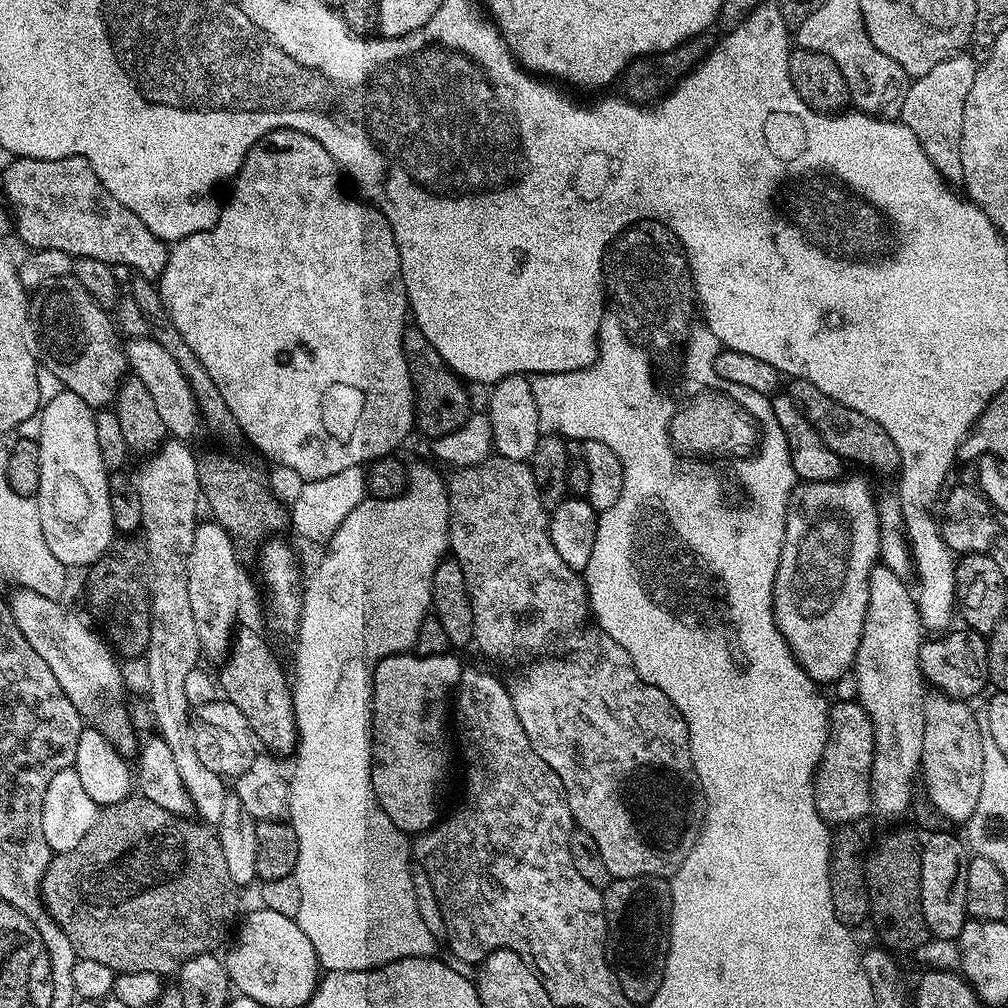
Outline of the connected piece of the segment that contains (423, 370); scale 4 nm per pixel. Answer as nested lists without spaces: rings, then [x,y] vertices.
[[[408,326],[404,329],[404,357],[412,379],[415,427],[421,428],[429,438],[446,436],[457,431],[470,415],[468,392],[463,388],[465,385],[461,377],[448,367],[438,350],[434,350],[426,334],[422,334],[418,327]]]

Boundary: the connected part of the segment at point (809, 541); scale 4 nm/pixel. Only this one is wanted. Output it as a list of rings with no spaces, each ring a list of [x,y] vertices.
[[[849,475],[838,480],[813,480],[811,482],[797,483],[792,490],[788,502],[788,517],[784,523],[784,544],[778,549],[780,560],[778,562],[778,574],[772,591],[772,609],[776,615],[776,625],[784,636],[788,648],[792,651],[801,668],[806,670],[810,679],[821,686],[827,686],[831,680],[840,680],[844,675],[853,671],[858,654],[858,642],[862,638],[862,626],[866,618],[866,606],[868,605],[868,579],[872,569],[877,567],[881,559],[880,554],[880,522],[876,513],[876,496],[873,489],[868,489],[868,484],[860,476]]]

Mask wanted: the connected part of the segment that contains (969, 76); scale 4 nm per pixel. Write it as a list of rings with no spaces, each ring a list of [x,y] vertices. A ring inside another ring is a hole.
[[[957,54],[949,60],[943,60],[938,66],[934,66],[934,70],[930,70],[924,76],[915,77],[909,83],[899,115],[902,123],[910,130],[914,130],[934,170],[952,186],[959,185],[963,181],[960,145],[963,111],[977,69],[977,61],[972,61],[968,54]]]

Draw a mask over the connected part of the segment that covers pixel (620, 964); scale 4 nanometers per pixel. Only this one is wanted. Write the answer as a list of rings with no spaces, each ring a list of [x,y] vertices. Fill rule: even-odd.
[[[663,876],[613,879],[602,892],[608,924],[606,955],[622,994],[634,1006],[647,1006],[662,986],[668,957],[668,925],[672,918],[672,886]]]

